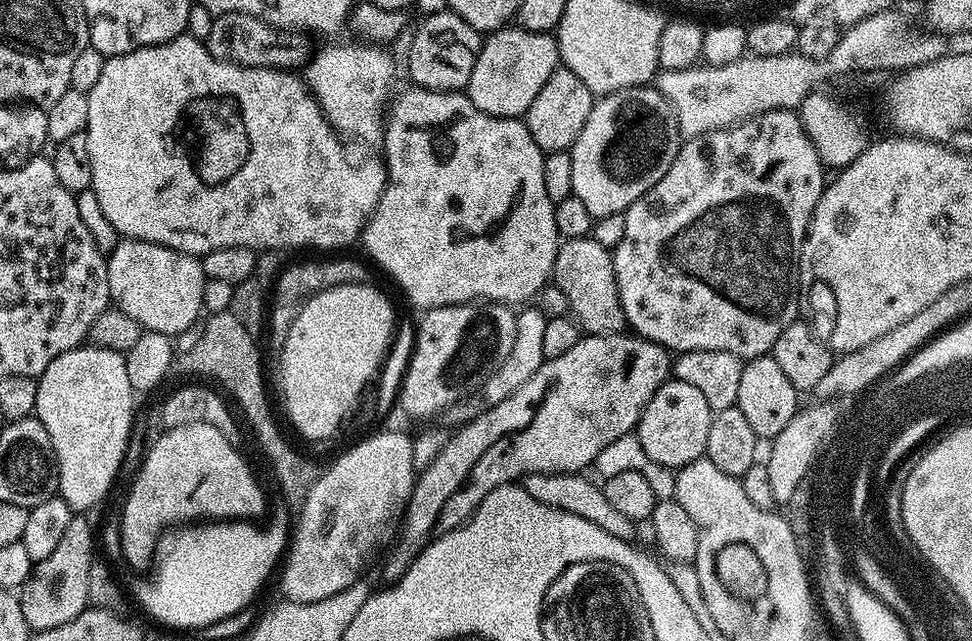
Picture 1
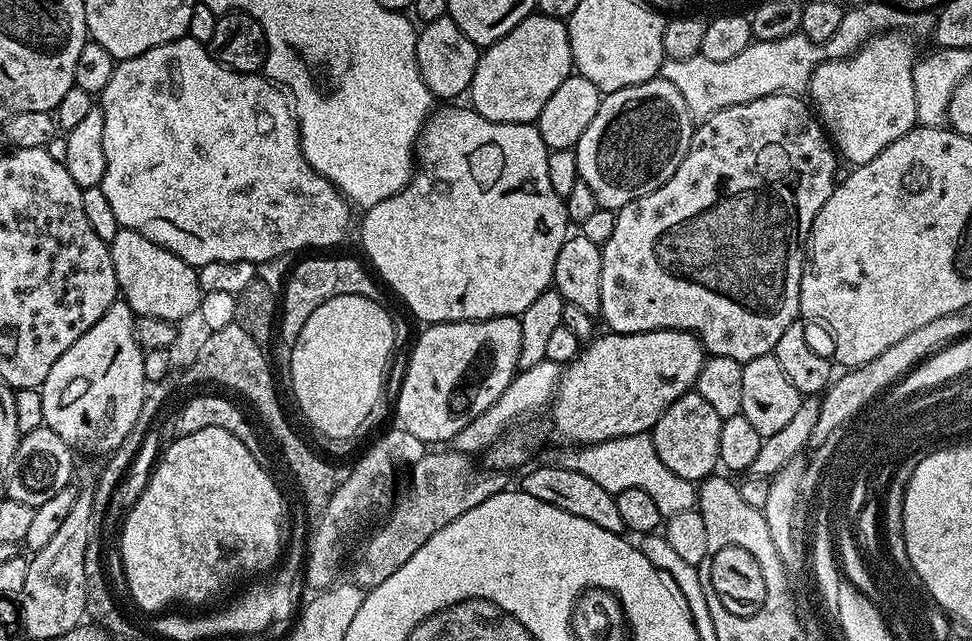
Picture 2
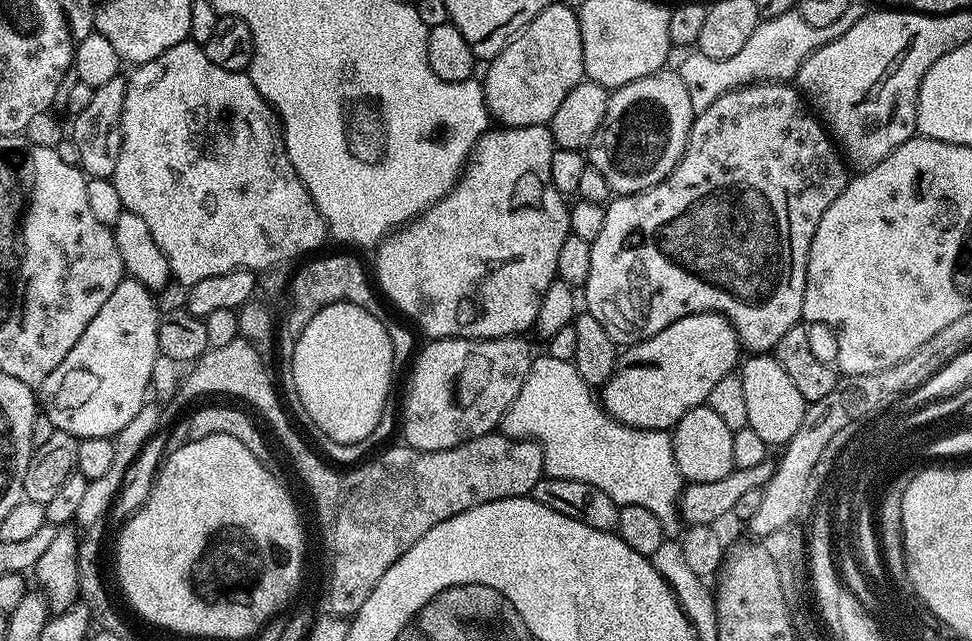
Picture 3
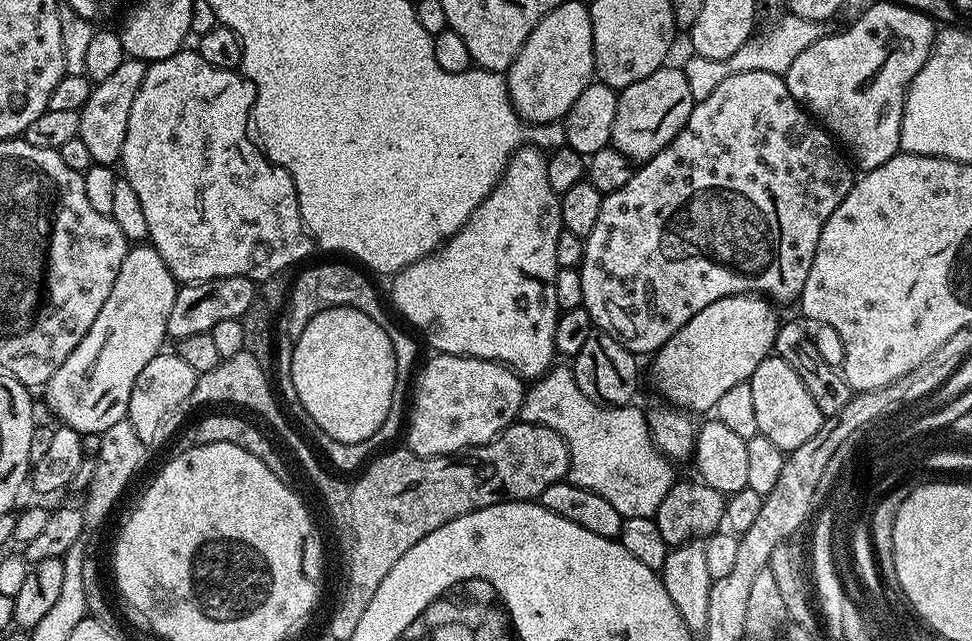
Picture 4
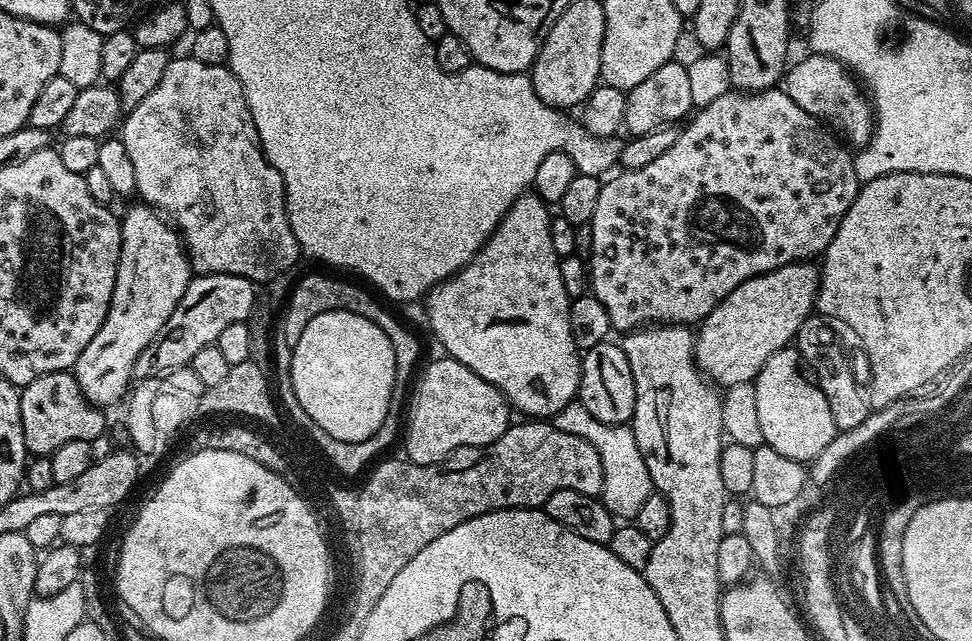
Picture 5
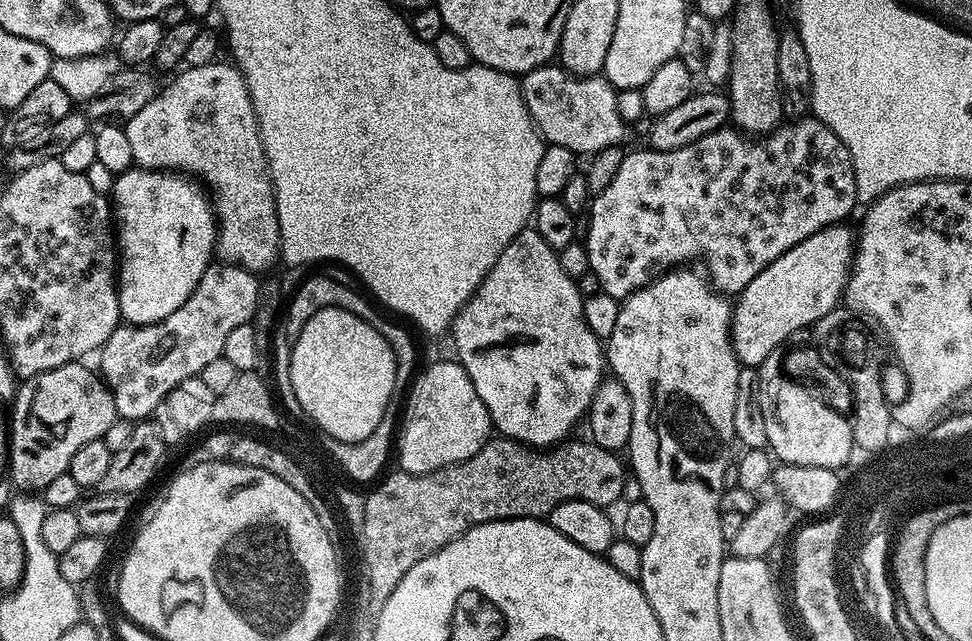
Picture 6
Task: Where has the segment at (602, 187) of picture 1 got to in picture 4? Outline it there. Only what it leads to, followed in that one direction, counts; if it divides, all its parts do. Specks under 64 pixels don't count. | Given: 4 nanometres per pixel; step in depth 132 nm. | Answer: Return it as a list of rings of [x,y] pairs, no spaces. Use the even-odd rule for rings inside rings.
[[[665,66],[654,70],[642,82],[619,89],[618,111],[614,114],[611,147],[616,148],[633,162],[654,158],[686,126],[694,101],[683,67]]]

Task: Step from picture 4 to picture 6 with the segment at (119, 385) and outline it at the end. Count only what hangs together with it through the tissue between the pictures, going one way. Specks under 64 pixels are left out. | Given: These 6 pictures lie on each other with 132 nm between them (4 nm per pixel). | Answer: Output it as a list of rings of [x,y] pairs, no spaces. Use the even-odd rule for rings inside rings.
[[[133,166],[117,175],[110,193],[110,203],[112,206],[112,219],[114,221],[114,239],[118,249],[118,283],[116,293],[118,294],[120,319],[125,324],[137,326],[162,322],[162,318],[170,318],[170,314],[174,314],[174,310],[178,310],[178,306],[182,306],[182,302],[186,302],[186,298],[190,298],[190,294],[194,294],[202,274],[208,269],[209,264],[213,263],[216,250],[216,233],[218,231],[213,201],[210,199],[209,193],[191,175],[171,170]]]

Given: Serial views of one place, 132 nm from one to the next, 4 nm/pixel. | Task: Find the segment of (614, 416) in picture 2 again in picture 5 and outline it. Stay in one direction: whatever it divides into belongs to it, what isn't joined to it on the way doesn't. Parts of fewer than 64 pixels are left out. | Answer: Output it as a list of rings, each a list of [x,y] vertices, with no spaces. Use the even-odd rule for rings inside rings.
[[[801,262],[787,264],[775,268],[765,276],[755,276],[742,286],[730,290],[714,310],[704,317],[695,333],[696,341],[696,366],[704,373],[711,383],[729,388],[738,382],[753,382],[757,374],[766,366],[766,358],[778,350],[789,347],[798,334],[798,326],[806,322],[808,316],[813,315],[816,307],[816,291],[820,288],[820,269],[815,263]]]

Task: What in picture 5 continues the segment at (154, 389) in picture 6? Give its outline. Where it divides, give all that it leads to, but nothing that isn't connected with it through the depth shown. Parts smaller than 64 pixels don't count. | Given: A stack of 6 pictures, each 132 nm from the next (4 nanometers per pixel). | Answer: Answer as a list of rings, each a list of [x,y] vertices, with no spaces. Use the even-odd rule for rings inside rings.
[[[206,272],[193,275],[186,286],[186,294],[174,306],[174,314],[166,318],[166,326],[158,330],[154,342],[138,354],[138,362],[134,362],[132,375],[137,381],[151,376],[163,376],[176,368],[186,368],[191,365],[194,354],[202,350],[202,346],[210,346],[216,342],[218,334],[226,330],[226,326],[243,324],[247,321],[252,309],[258,303],[256,297],[257,285],[238,274],[218,274]]]

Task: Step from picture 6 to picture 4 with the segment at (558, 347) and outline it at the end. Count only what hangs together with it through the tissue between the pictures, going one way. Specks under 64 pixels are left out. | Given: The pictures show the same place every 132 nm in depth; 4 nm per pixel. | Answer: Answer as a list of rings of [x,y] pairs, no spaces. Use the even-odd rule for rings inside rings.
[[[521,146],[518,151],[509,156],[508,165],[502,174],[502,178],[496,183],[490,195],[474,210],[474,214],[470,214],[470,218],[466,223],[446,243],[441,244],[435,252],[423,256],[418,262],[407,264],[401,272],[395,273],[391,277],[392,300],[396,303],[397,310],[413,324],[411,327],[419,333],[422,340],[422,335],[424,335],[424,340],[432,347],[431,351],[433,353],[493,360],[511,368],[517,376],[528,382],[543,376],[549,368],[553,367],[555,360],[552,359],[557,359],[558,356],[556,343],[554,342],[554,330],[562,311],[558,306],[558,294],[554,294],[557,269],[556,251],[558,250],[558,238],[561,232],[564,231],[564,223],[560,213],[560,197],[554,190],[550,190],[550,178],[546,178],[547,165],[548,156],[541,149],[535,146]]]

